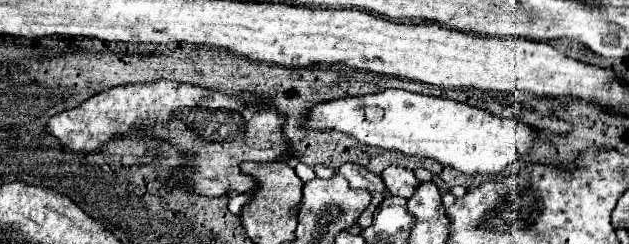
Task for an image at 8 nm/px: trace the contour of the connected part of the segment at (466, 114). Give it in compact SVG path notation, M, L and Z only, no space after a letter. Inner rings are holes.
M386 90L374 96L316 104L306 120L306 128L338 130L370 146L412 156L428 156L464 174L498 174L536 144L536 134L530 126L498 118L462 102L412 94L406 90Z

